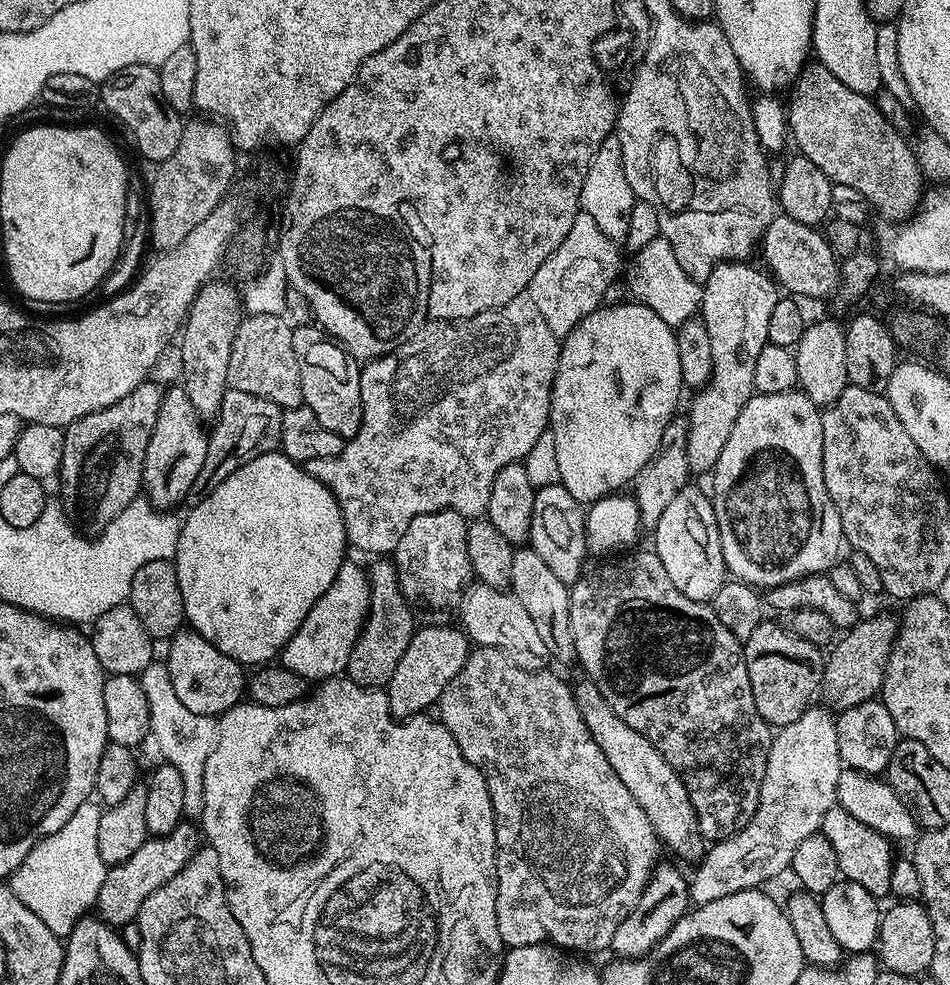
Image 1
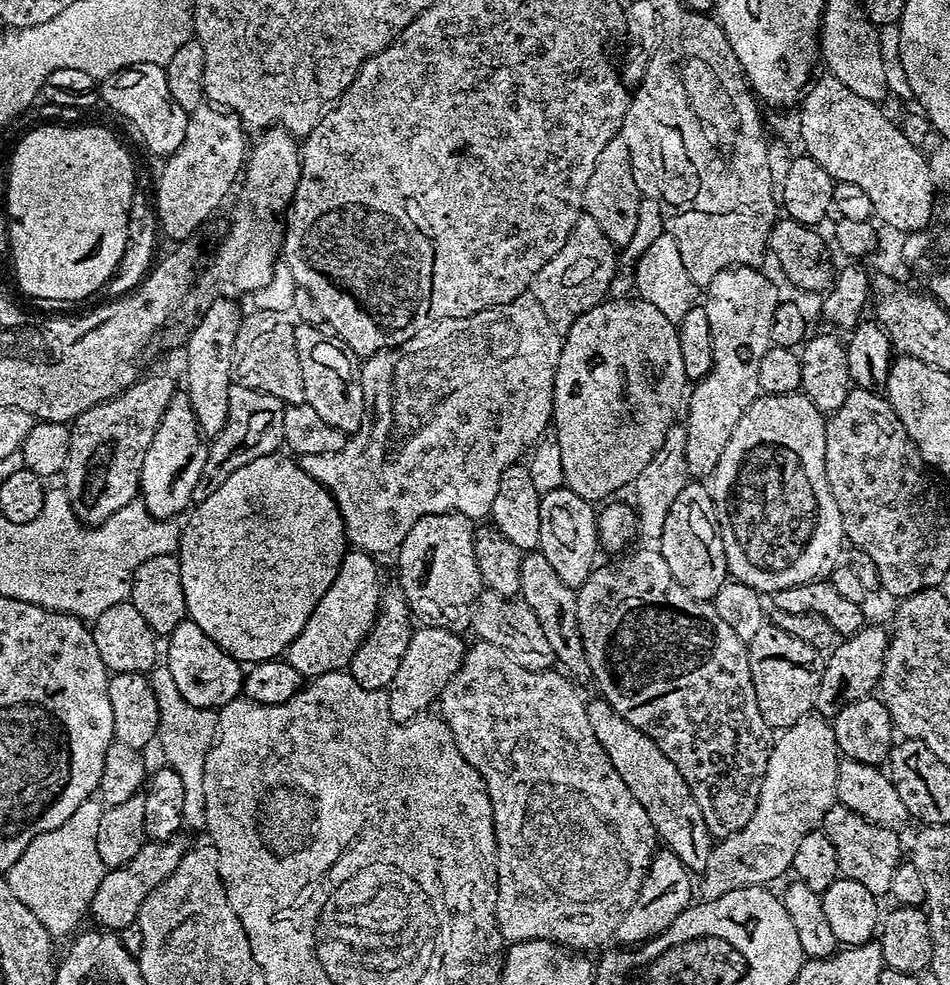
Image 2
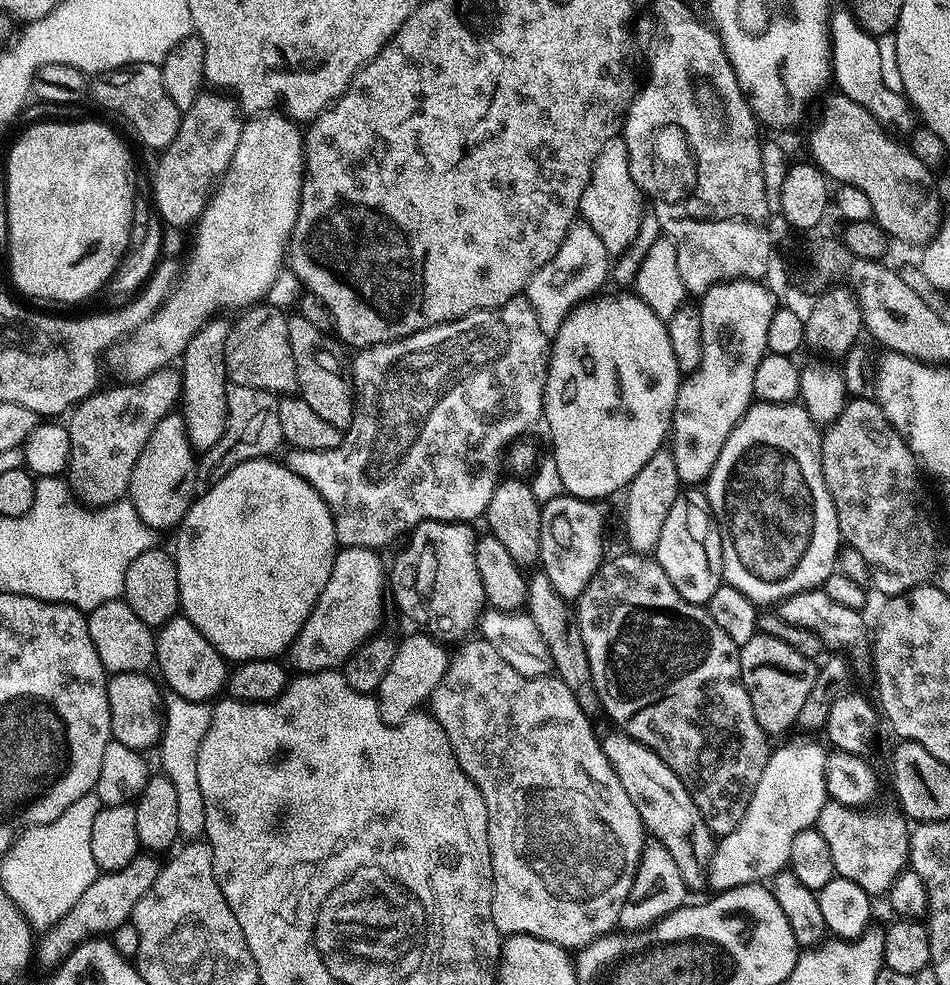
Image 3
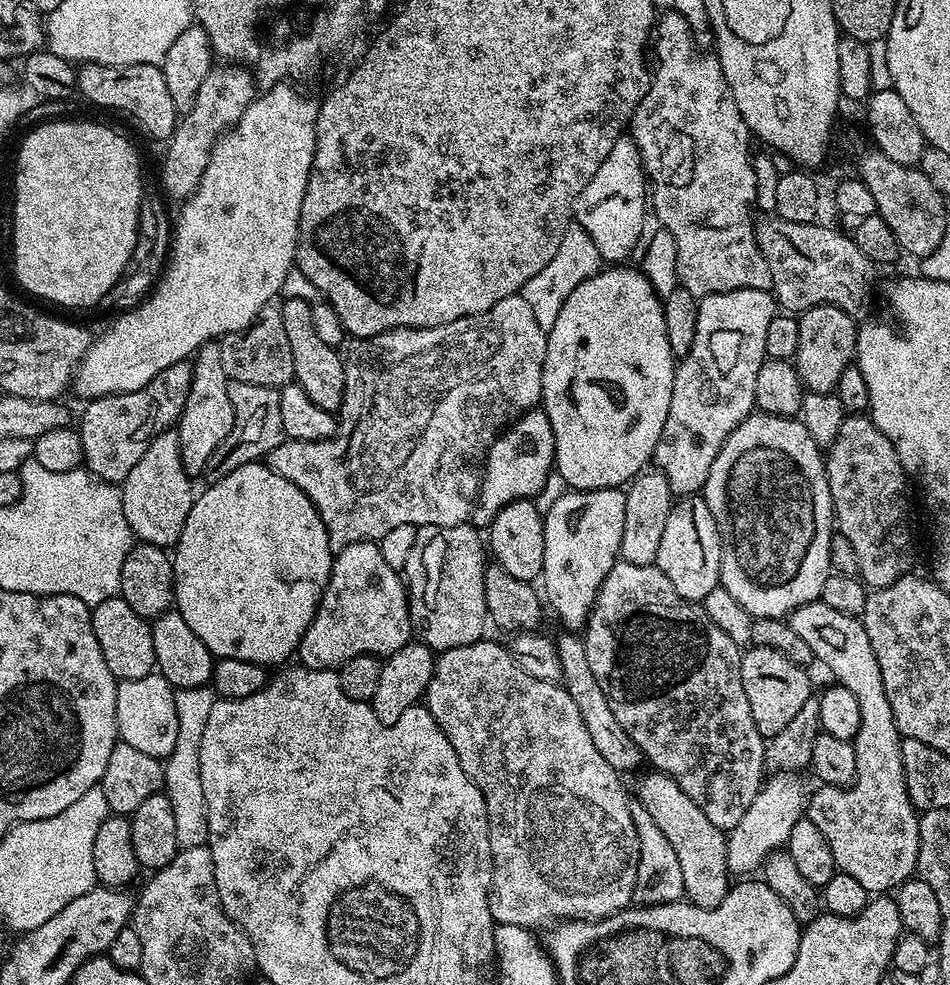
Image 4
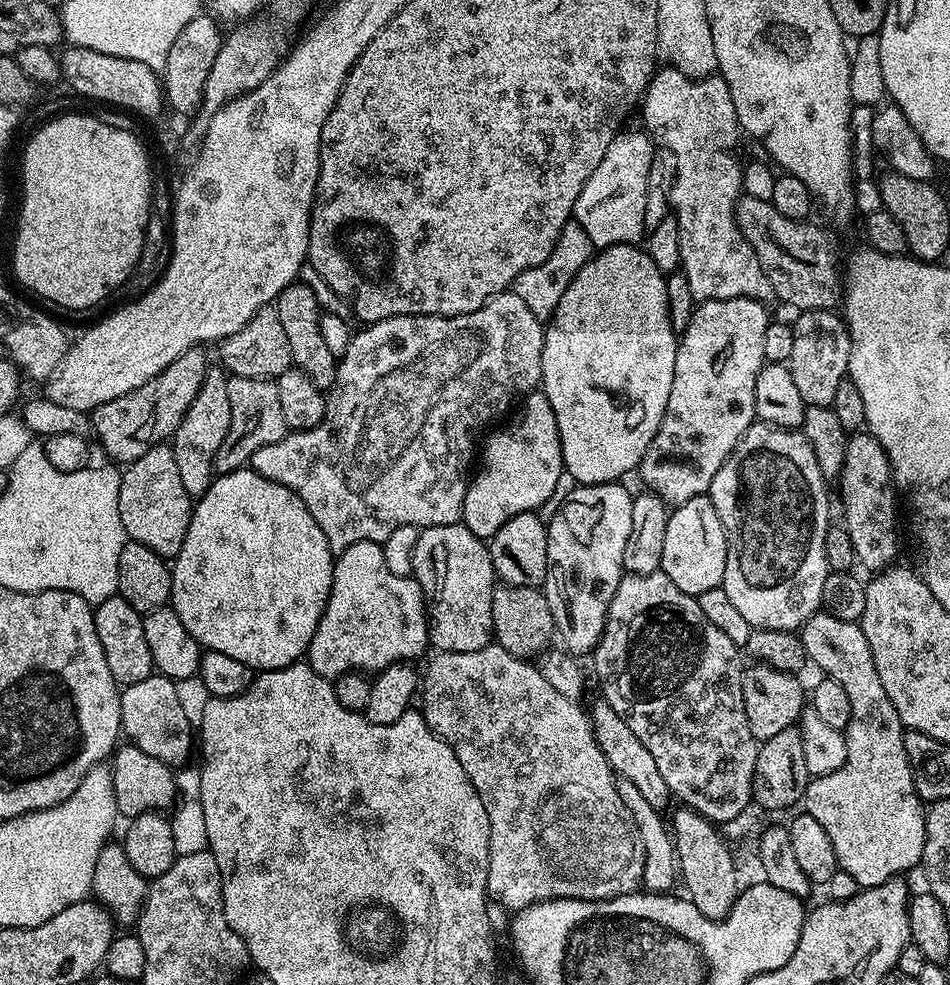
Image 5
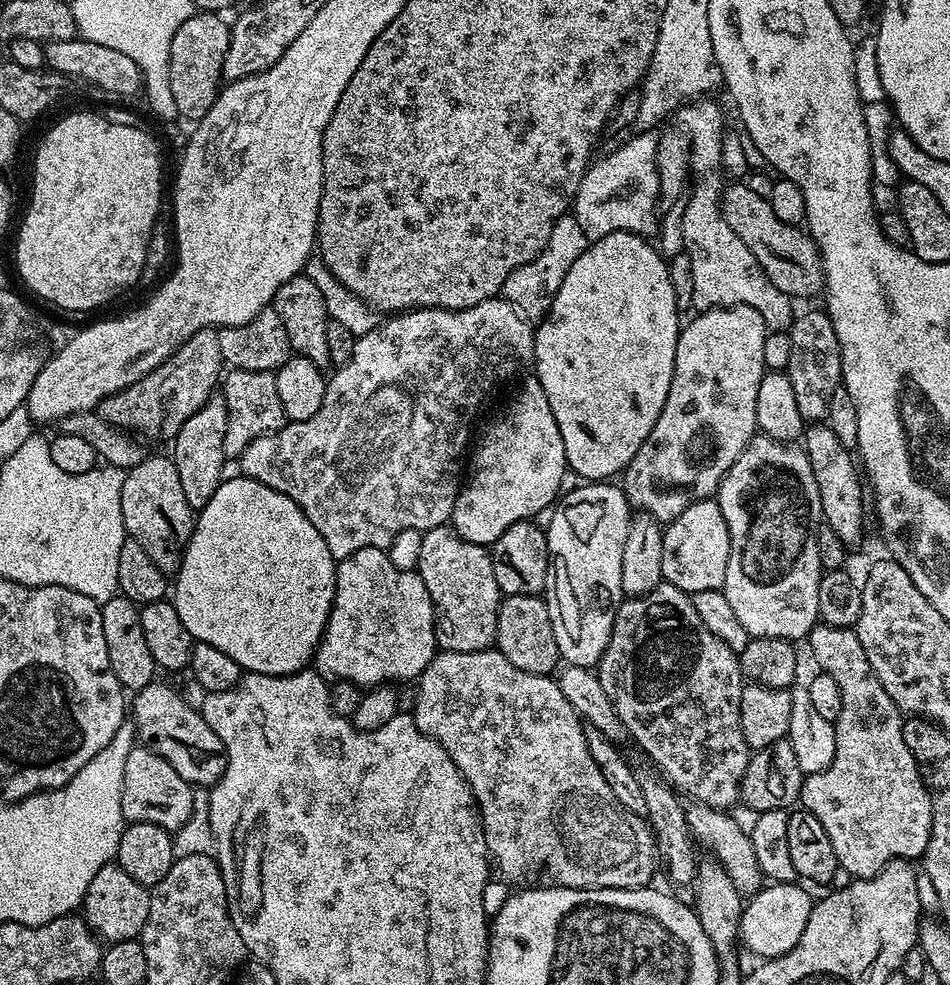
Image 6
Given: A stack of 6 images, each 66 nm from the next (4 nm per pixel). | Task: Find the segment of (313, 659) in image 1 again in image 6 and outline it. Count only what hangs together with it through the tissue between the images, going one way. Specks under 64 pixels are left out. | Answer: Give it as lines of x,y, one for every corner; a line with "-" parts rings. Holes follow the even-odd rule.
363,548
354,550
346,559
339,561
336,565
336,593
334,602
330,610
328,624
324,628
324,637
320,639
320,644
316,648
314,657
314,670
323,680
345,680
351,684
360,685
361,689
367,690
377,686
392,686
397,682
395,680
412,680
415,681
430,666
430,662
436,657
438,645
436,642
436,619
434,618
434,606
430,602
430,594
426,590
426,582
422,582
419,571
412,570
407,572
404,568
399,568
394,561
388,557
389,553
382,548

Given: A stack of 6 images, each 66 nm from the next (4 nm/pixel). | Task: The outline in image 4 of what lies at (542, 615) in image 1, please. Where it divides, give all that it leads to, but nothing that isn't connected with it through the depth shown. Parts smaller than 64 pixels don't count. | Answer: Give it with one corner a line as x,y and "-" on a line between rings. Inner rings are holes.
576,634
555,637
560,663
560,680
562,687
574,698
574,706
578,706
578,714
582,714
582,722
586,722
586,730
594,741
594,746
614,771
627,774
635,770
639,764
645,763
644,754
640,747
622,730
622,722
614,718
614,710
610,710
610,702
606,702
606,694
602,694
602,686
598,686
598,678
594,678
594,670
590,670
590,661
586,658
586,646
583,639

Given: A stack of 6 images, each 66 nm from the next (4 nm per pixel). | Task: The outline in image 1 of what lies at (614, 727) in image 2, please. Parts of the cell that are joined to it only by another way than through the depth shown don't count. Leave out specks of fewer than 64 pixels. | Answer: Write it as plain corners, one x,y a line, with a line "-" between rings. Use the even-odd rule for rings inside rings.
580,678
572,688
572,697
576,699
578,714
582,714
582,722
586,722
590,730
590,738
598,742
598,750
606,754
606,762
614,766
614,774
622,778
622,786
626,786
626,790
634,794
634,802
638,802
646,818
650,818
661,845
684,860
703,860
706,841
700,832
694,806
690,802
686,786
666,762
666,758
662,758
662,754
658,754
656,747
642,734
638,734
638,730
626,726
626,722
622,722
622,718
614,714
614,706
610,706
610,702
602,698
593,680

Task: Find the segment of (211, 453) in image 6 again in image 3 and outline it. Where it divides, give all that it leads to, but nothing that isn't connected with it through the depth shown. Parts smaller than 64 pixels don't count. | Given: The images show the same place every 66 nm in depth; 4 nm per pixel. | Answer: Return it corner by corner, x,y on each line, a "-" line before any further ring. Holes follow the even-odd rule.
214,318
190,338
182,357
182,375
184,390
182,393
182,415
186,422
186,434
193,449
203,454
222,438
228,421
228,371
226,370
226,338
228,337
229,321

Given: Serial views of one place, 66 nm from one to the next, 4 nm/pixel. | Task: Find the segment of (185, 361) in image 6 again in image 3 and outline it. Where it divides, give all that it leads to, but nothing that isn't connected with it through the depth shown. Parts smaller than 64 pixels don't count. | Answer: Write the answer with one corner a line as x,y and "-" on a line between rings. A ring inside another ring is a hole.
169,366
139,382
121,385
105,392
97,390
80,401
71,413
72,424
67,425
72,453
66,476
79,499
90,506
115,504
127,493
134,462
138,462
150,430
154,430
162,418
173,415
175,408
172,407
181,403
184,378
179,367

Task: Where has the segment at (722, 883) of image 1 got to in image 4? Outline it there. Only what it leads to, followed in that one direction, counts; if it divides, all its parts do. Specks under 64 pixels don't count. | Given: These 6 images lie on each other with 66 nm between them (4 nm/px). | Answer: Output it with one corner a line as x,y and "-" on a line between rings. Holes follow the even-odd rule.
776,774
761,787
760,792
750,802
750,810
742,814
742,822
727,833
728,838
728,871
752,874
768,859
771,852
779,852
787,845
790,830
794,830
794,822
805,815
810,792
804,789
801,777
796,774

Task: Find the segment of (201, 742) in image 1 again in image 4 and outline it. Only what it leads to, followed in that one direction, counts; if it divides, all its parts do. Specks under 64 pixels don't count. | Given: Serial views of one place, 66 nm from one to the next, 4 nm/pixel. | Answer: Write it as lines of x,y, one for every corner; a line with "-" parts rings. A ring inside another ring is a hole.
209,685
180,688
175,691
175,710
178,713
178,742
166,760
164,793
170,798
174,813
174,827
177,831
179,849
205,847
209,836
208,811
202,789
200,770
201,738
210,716
210,709
216,699

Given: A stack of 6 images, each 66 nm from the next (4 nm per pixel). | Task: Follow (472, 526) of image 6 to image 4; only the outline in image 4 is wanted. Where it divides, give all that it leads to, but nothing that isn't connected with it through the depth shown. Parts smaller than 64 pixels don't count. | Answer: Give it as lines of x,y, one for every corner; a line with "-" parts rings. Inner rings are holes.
540,406
523,412
501,431
490,446
488,459
482,465
480,494
476,497
472,509
471,523
487,526
492,523
498,510
502,510
502,506
515,500
535,497
536,493
542,490
548,475
554,471
555,463
556,447
554,430
550,430
550,418

